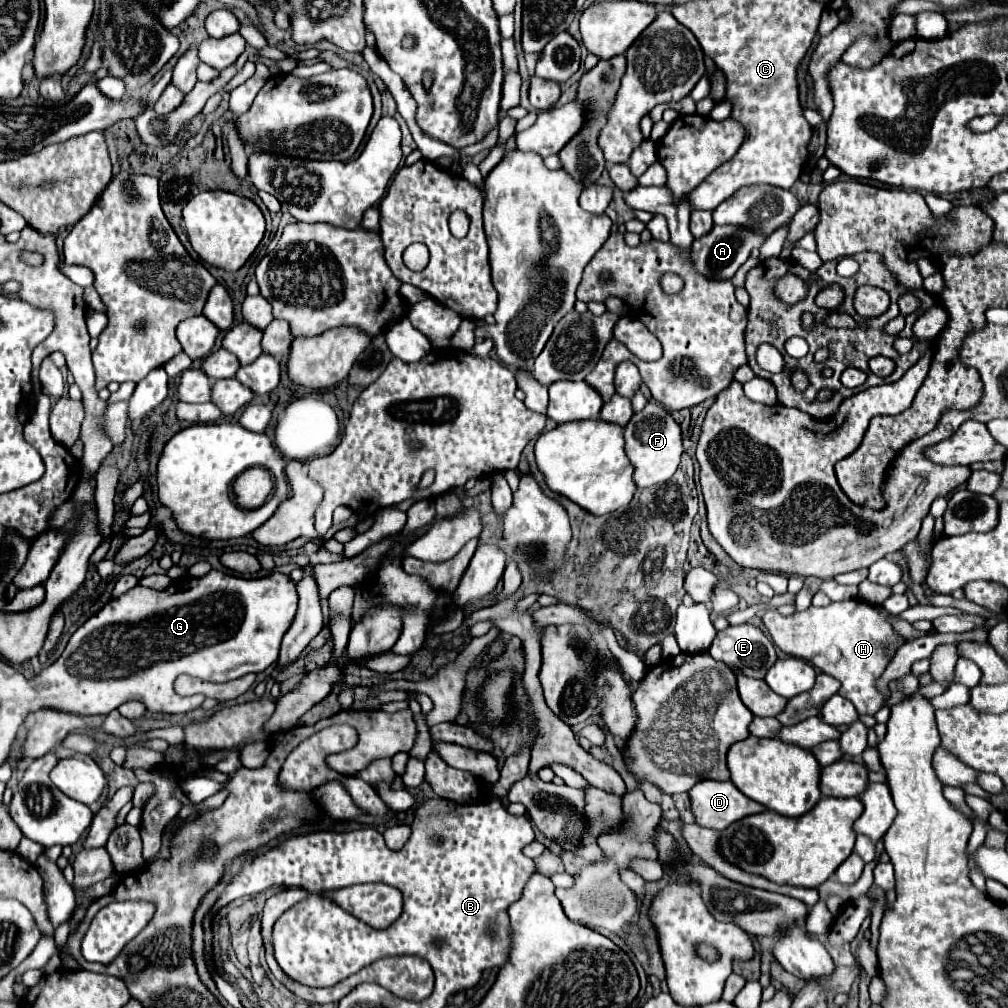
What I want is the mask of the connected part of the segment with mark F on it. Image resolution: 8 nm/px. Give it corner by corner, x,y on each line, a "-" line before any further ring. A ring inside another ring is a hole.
653,399
643,407
643,411
635,413
631,421
625,425
625,453
635,467
633,479
637,487
651,487
663,483
673,477
679,467
683,455
683,435
681,427
675,423
671,413
663,407
653,403

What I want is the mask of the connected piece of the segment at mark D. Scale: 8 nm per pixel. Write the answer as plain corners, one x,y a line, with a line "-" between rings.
699,781
691,791
691,809
695,823
707,829
727,829
729,823
741,817
765,811
765,805
745,797
731,781

